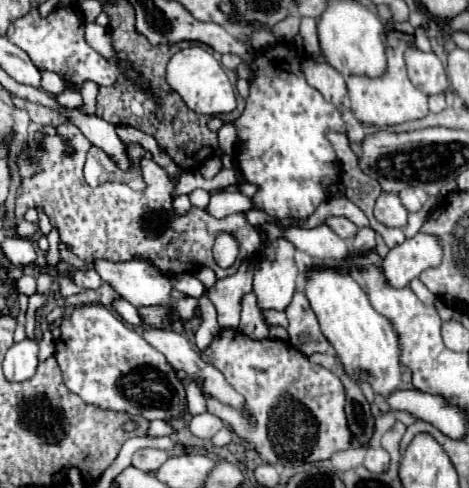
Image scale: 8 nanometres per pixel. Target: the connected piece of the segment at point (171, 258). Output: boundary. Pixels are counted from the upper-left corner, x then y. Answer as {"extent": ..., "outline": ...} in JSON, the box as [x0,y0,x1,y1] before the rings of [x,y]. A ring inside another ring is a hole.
{"extent":[16,121,260,277],"outline":[[[70,121],[58,127],[58,133],[70,139],[74,147],[74,155],[66,157],[62,153],[62,141],[56,135],[44,135],[42,141],[30,143],[18,155],[18,171],[22,177],[22,193],[16,199],[16,219],[22,219],[28,207],[42,209],[52,227],[58,229],[60,239],[72,247],[84,261],[130,261],[144,259],[158,267],[164,275],[180,275],[184,271],[192,271],[196,267],[214,269],[216,277],[228,277],[238,271],[240,263],[252,257],[260,247],[260,233],[256,227],[246,223],[244,213],[228,215],[224,219],[216,219],[206,213],[206,209],[192,207],[184,217],[174,215],[172,211],[172,189],[174,181],[168,173],[156,165],[152,159],[142,159],[142,177],[146,181],[144,191],[132,191],[124,183],[104,183],[98,187],[90,187],[84,181],[84,161],[88,155],[88,139],[82,131]],[[220,233],[230,233],[238,241],[238,257],[236,263],[228,269],[216,265],[212,257],[214,237]]]}

